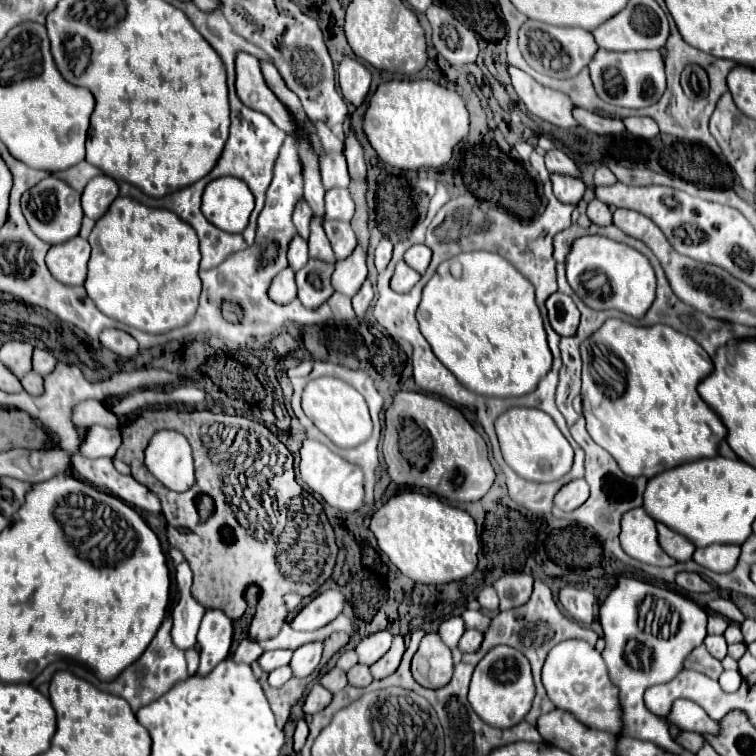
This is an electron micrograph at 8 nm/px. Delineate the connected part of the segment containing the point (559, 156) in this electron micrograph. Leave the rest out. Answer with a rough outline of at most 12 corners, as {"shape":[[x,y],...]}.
{"shape":[[564,151],[546,153],[550,173],[582,179],[576,163]]}

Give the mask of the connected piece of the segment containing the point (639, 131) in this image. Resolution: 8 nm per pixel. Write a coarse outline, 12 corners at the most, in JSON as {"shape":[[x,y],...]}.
{"shape":[[626,117],[632,135],[652,139],[658,125],[650,117]]}

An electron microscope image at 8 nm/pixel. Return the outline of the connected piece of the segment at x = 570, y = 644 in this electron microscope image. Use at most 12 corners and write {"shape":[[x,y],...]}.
{"shape":[[586,641],[558,643],[542,683],[586,727],[620,733],[618,689]]}

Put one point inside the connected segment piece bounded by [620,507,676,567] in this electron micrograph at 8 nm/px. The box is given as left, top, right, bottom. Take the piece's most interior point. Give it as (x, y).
(639, 539)

